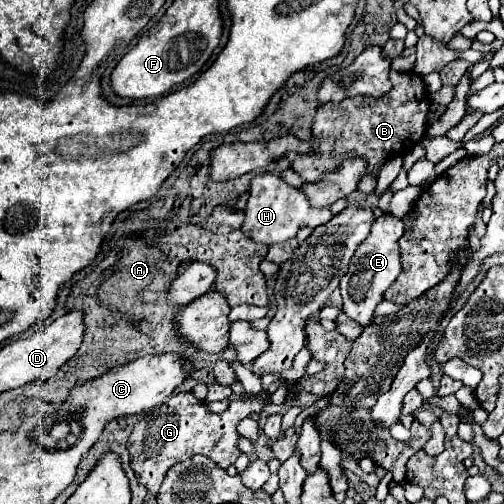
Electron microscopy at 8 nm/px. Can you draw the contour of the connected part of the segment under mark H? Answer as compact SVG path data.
M259 173L251 179L249 199L243 213L245 221L241 225L241 231L253 243L261 243L267 247L293 239L299 229L315 229L333 217L331 207L313 207L309 203L309 197L301 189L287 185L281 177L271 173Z

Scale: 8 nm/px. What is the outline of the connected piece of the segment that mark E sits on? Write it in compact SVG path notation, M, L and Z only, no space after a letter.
M383 213L379 219L375 219L369 239L365 239L359 245L359 251L355 251L347 275L341 283L341 297L343 297L343 313L347 313L351 319L355 319L361 325L371 323L373 311L379 301L383 301L383 291L397 279L401 267L399 267L399 237L403 235L403 223L401 219L393 217L391 213Z

